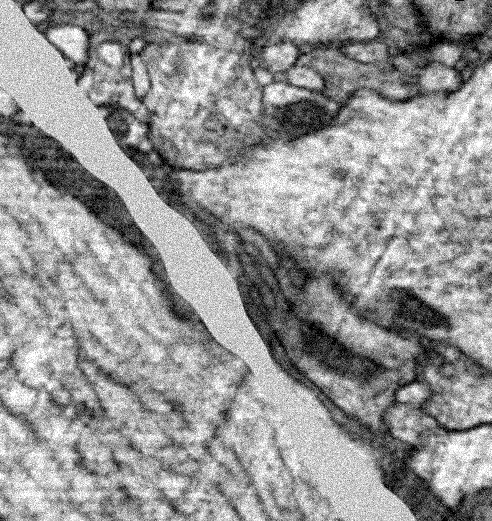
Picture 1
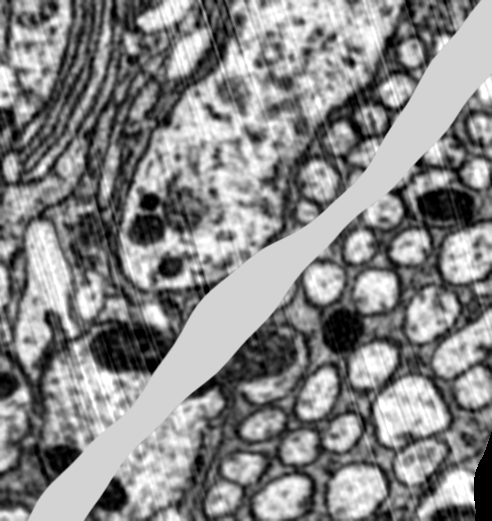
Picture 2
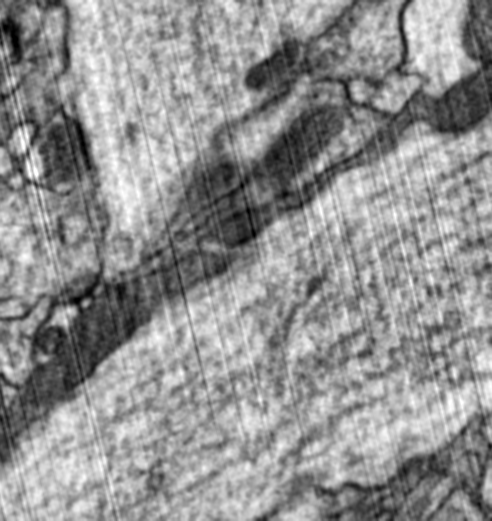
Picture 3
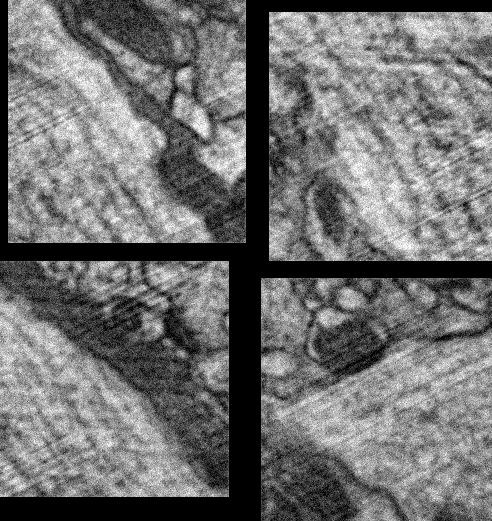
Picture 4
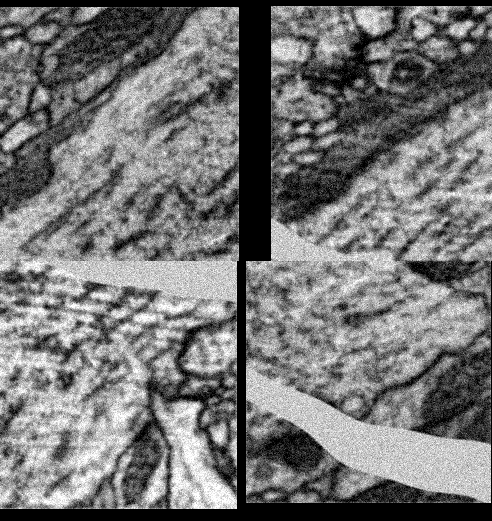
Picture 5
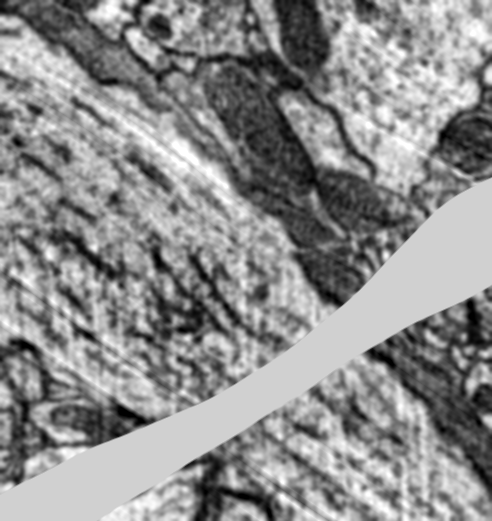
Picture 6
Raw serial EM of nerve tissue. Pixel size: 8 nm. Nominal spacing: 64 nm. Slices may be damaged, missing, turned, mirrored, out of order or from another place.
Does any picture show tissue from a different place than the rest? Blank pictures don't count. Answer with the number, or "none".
2

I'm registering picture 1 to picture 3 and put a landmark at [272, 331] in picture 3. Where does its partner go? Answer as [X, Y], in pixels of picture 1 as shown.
[121, 372]

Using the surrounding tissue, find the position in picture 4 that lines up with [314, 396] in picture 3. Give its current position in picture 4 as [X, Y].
[386, 95]

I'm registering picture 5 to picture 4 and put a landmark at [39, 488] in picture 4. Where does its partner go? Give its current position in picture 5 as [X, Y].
[469, 245]

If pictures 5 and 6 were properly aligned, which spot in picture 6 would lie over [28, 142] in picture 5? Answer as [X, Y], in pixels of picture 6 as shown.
[138, 57]

